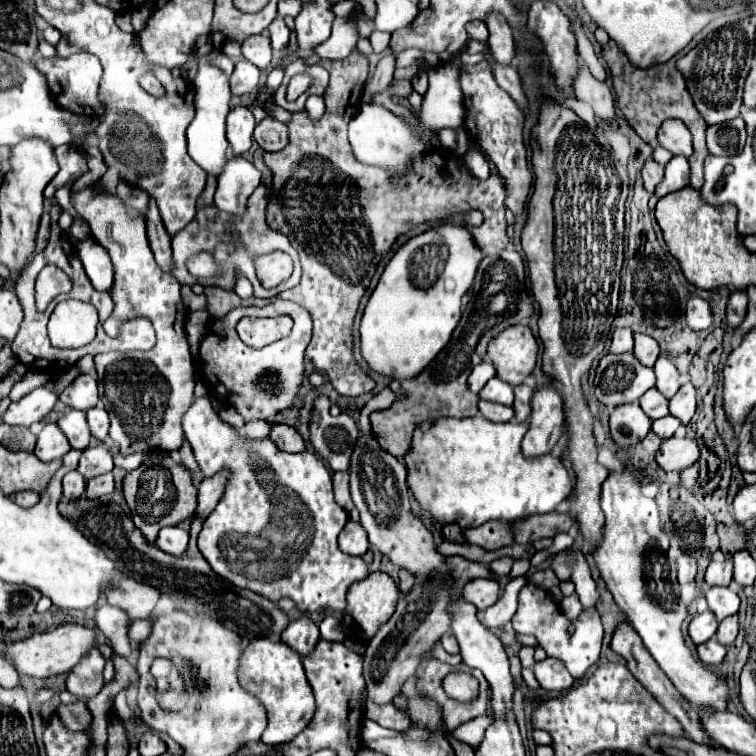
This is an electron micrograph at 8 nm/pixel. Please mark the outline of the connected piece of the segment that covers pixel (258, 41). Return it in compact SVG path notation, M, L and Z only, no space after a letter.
M262 31L260 35L252 35L244 39L242 43L242 55L254 63L258 69L266 69L272 61L272 49L270 49L270 33Z

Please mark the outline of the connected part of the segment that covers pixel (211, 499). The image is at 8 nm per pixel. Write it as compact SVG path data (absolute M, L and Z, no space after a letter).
M216 475L212 479L202 479L198 485L198 507L194 517L206 519L210 511L214 511L220 495L224 493L224 475Z

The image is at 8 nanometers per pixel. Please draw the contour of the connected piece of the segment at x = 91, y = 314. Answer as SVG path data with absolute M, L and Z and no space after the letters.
M60 301L48 321L48 337L54 347L76 349L96 335L98 313L84 301Z

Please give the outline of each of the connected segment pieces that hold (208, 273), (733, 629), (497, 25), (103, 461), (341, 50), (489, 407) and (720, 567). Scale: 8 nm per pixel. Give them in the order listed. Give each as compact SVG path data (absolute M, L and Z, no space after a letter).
M198 253L194 257L190 257L188 261L188 269L200 279L200 277L212 277L216 275L216 263L214 257L210 253Z
M736 615L724 619L724 621L718 625L716 639L718 639L722 645L730 645L730 643L734 643L736 635L738 635L738 617L736 617Z
M490 13L486 17L486 27L490 31L488 45L494 53L494 57L500 63L510 63L514 57L514 41L512 41L512 31L504 15L500 13Z
M96 441L88 449L84 449L76 471L84 479L92 479L92 477L98 477L98 475L104 475L104 473L112 471L112 467L114 467L114 463L112 463L110 451L106 449L106 445L102 441Z
M352 17L336 19L332 27L332 35L324 43L320 43L314 49L314 53L324 59L346 59L356 47L356 41L358 41L358 31L354 19Z
M484 399L478 401L478 411L486 419L502 421L502 423L510 421L514 417L514 409L512 407L506 407L506 405L500 405L500 403L490 403L490 401L484 401Z
M732 561L710 563L706 569L706 583L712 587L728 587L732 581Z

